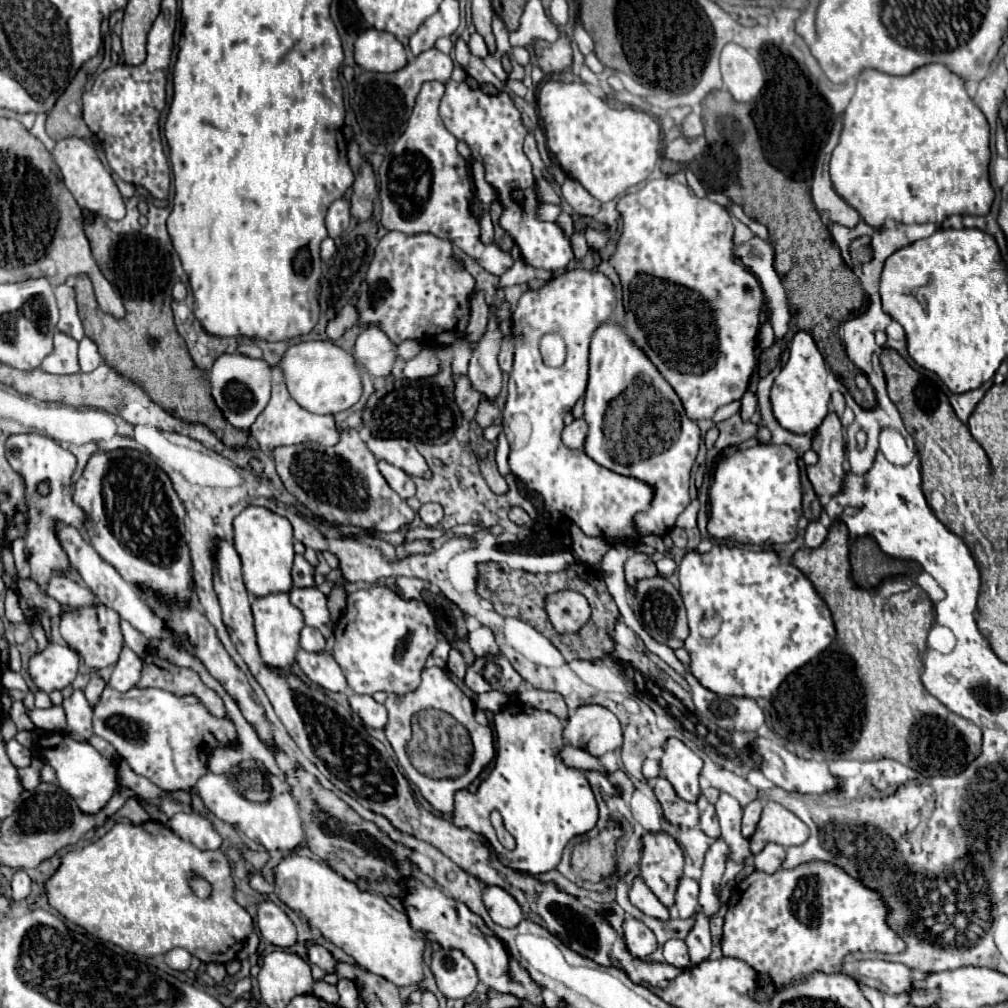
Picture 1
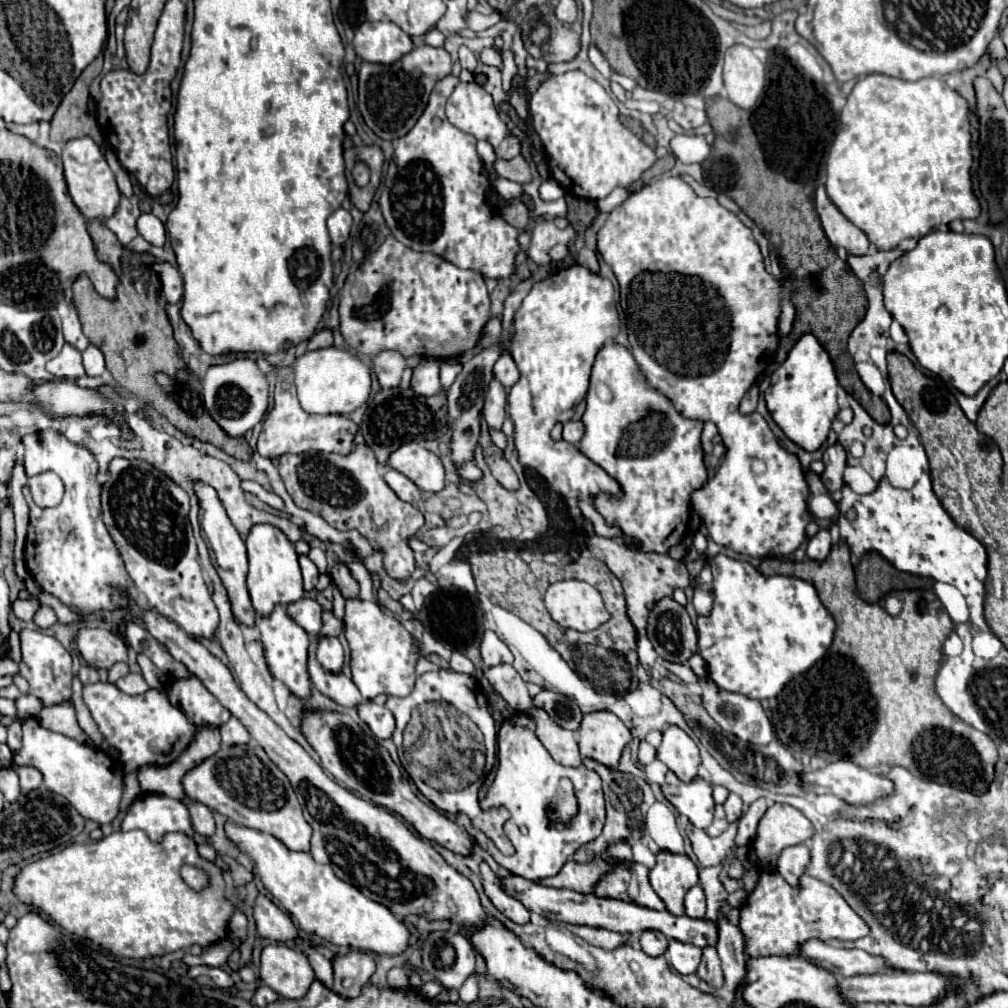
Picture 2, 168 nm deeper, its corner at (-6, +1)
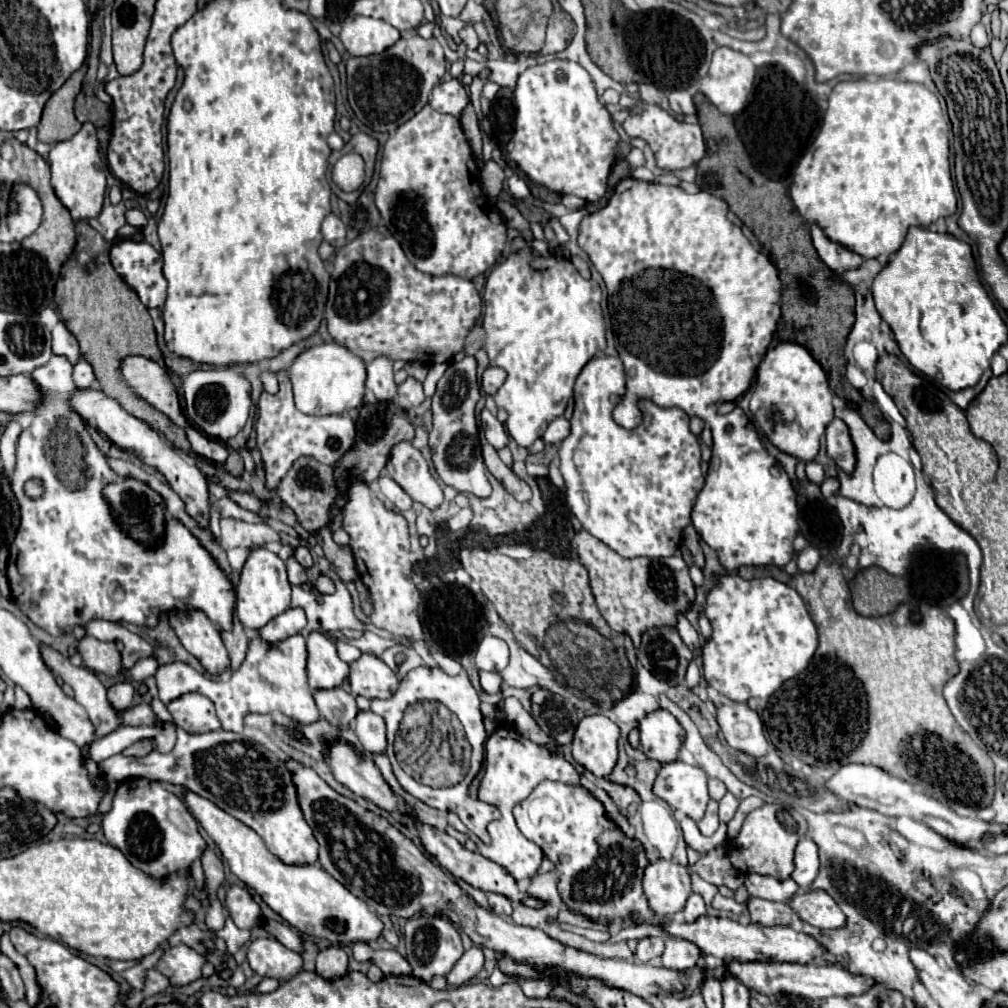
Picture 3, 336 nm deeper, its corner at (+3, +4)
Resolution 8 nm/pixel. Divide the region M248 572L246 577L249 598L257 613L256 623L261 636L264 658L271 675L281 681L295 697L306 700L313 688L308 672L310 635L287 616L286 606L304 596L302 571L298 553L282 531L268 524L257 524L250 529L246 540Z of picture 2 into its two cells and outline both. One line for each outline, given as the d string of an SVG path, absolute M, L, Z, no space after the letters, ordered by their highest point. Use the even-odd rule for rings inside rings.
M257 524L250 529L244 542L248 557L246 585L257 617L269 617L275 606L288 606L304 597L298 553L282 531L273 525Z
M275 606L269 617L256 618L254 623L259 629L261 636L264 658L271 675L281 681L295 697L306 700L311 697L313 688L310 673L308 672L308 647L310 646L310 635L304 632L303 628L296 625L291 617L287 616L286 606Z

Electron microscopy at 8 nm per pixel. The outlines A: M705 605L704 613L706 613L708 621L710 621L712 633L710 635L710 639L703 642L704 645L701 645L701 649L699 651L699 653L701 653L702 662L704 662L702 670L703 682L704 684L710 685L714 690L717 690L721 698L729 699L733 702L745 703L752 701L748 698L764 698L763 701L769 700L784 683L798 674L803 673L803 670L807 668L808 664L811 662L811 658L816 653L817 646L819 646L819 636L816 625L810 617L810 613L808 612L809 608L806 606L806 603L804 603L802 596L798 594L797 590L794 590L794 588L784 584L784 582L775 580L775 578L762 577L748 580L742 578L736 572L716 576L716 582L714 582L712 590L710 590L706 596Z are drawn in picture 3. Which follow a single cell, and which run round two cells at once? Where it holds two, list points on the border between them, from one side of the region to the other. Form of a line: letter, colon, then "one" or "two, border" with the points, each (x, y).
A: one

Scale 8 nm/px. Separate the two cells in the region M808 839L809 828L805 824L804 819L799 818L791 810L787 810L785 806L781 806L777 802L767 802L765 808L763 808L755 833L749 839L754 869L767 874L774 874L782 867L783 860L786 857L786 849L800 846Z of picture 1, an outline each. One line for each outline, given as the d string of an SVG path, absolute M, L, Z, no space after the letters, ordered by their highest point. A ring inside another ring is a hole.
M767 802L755 833L749 839L752 855L770 843L788 847L800 846L809 839L809 828L804 819L777 802Z
M770 843L753 856L752 862L754 869L766 872L767 874L774 874L782 867L785 857L785 847Z

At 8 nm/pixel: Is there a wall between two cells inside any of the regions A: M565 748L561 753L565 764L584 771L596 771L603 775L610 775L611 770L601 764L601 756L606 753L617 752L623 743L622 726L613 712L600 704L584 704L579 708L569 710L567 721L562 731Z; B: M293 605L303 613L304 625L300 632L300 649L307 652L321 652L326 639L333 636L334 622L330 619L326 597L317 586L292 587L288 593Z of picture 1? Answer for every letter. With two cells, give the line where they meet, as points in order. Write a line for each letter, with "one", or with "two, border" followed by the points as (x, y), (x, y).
A: two, border (566, 744), (569, 743), (574, 747), (586, 749), (598, 758)
B: two, border (304, 625), (315, 627), (326, 638)

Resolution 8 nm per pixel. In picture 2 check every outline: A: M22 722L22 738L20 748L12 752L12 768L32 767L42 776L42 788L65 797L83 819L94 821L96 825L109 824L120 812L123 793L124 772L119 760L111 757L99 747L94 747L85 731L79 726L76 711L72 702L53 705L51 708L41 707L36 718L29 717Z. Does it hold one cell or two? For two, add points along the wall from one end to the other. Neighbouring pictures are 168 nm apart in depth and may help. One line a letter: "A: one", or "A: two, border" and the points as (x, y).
A: two, border (35, 718), (46, 728), (61, 732), (79, 742), (93, 746)

